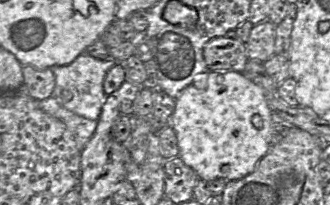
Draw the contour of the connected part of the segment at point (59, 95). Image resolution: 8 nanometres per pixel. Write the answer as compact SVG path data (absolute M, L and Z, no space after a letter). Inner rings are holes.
M87 53L79 55L72 63L65 66L50 67L55 75L53 98L65 109L84 118L97 121L106 100L103 89L105 76L118 62L113 59L100 60Z

